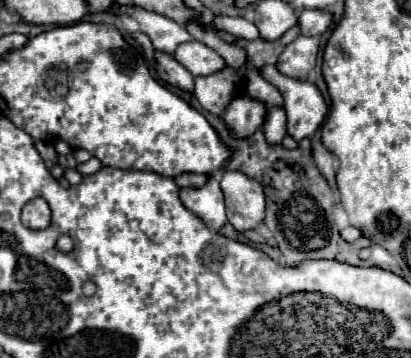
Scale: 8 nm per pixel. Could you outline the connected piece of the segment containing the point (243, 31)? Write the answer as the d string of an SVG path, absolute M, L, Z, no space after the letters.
M215 16L211 26L205 26L207 30L225 30L236 38L255 40L260 37L257 26L245 18L231 18L231 16Z

